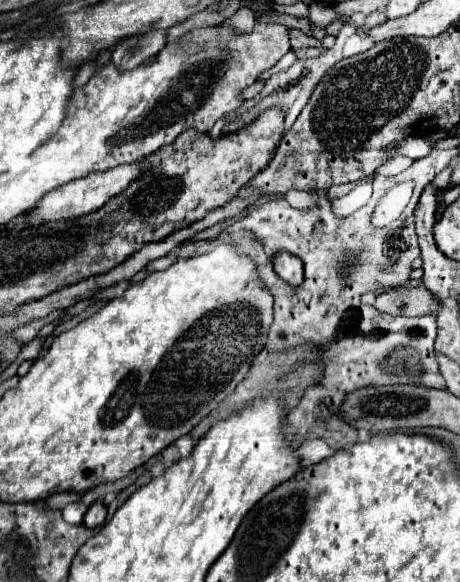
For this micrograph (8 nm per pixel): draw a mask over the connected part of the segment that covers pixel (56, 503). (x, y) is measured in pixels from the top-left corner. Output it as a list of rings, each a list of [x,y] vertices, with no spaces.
[[[58,493],[58,495],[52,495],[44,501],[44,505],[50,505],[50,509],[64,509],[68,503],[74,503],[78,501],[80,495],[76,493]]]

